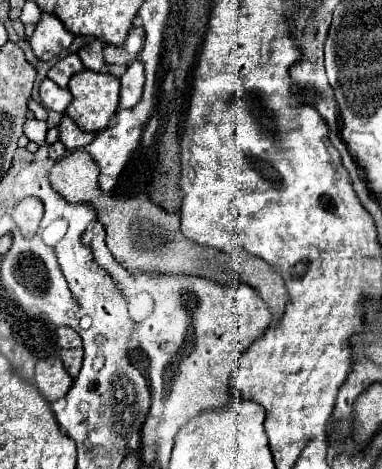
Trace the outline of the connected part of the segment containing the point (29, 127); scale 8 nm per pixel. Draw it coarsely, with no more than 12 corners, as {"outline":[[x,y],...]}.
{"outline":[[28,119],[24,135],[44,145],[46,121]]}

